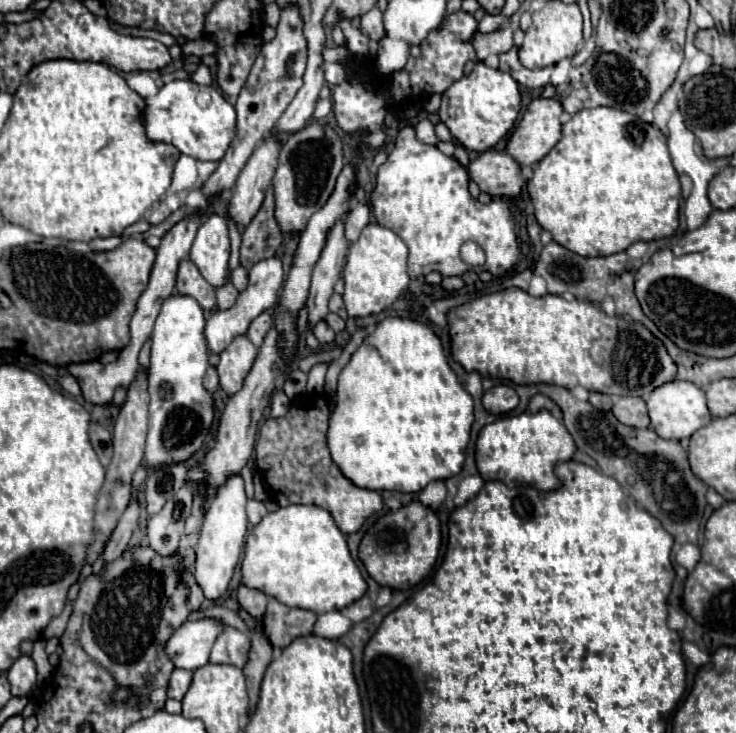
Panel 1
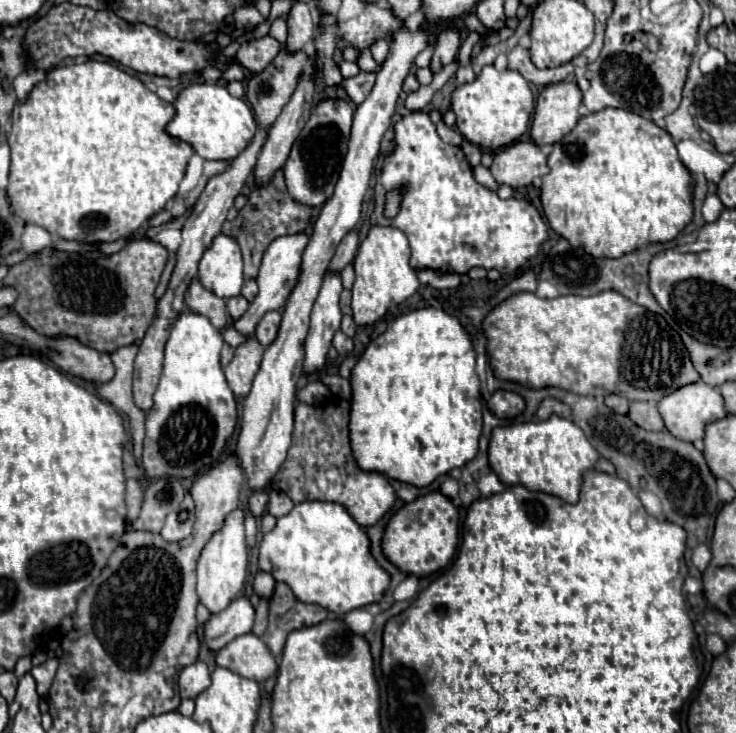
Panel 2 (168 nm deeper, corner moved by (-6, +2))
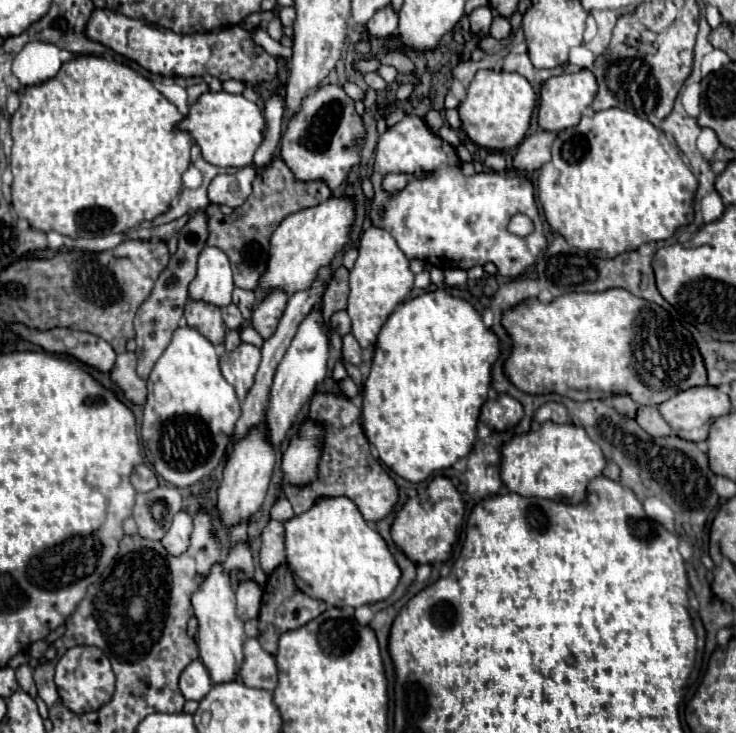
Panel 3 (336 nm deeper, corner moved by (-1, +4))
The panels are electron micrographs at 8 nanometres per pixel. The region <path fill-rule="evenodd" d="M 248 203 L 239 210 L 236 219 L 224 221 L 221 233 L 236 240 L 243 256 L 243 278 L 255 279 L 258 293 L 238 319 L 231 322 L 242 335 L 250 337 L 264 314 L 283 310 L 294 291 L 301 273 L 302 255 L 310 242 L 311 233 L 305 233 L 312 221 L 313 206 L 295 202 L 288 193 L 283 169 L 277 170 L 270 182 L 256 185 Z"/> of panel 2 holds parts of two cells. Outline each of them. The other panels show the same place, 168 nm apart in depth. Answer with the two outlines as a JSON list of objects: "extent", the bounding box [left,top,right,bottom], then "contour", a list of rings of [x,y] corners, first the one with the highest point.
[{"extent":[221,169,313,279],"contour":[[[283,169],[277,170],[270,182],[256,185],[250,192],[248,203],[239,210],[236,219],[224,221],[221,233],[236,240],[243,256],[243,278],[255,279],[261,265],[261,260],[273,240],[286,234],[305,232],[312,221],[313,206],[295,202],[288,193]]]},{"extent":[231,232,310,337],"contour":[[[305,232],[286,234],[276,238],[266,247],[258,276],[255,278],[259,288],[258,293],[253,301],[249,303],[246,312],[238,320],[231,322],[231,326],[236,328],[242,335],[250,337],[255,333],[256,325],[258,325],[264,314],[273,310],[281,311],[286,307],[288,297],[294,291],[299,280],[302,255],[310,239],[310,232],[308,234]]]}]

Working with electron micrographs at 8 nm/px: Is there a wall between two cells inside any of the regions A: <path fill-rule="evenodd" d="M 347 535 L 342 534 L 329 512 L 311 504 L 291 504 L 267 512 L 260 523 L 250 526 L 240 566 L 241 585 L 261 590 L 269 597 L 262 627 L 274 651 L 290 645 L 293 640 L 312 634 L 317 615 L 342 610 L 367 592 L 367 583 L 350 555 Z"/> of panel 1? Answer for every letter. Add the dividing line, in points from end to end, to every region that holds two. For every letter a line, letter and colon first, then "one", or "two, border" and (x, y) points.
A: two, border (269, 597), (274, 597), (290, 607), (309, 609), (316, 615)

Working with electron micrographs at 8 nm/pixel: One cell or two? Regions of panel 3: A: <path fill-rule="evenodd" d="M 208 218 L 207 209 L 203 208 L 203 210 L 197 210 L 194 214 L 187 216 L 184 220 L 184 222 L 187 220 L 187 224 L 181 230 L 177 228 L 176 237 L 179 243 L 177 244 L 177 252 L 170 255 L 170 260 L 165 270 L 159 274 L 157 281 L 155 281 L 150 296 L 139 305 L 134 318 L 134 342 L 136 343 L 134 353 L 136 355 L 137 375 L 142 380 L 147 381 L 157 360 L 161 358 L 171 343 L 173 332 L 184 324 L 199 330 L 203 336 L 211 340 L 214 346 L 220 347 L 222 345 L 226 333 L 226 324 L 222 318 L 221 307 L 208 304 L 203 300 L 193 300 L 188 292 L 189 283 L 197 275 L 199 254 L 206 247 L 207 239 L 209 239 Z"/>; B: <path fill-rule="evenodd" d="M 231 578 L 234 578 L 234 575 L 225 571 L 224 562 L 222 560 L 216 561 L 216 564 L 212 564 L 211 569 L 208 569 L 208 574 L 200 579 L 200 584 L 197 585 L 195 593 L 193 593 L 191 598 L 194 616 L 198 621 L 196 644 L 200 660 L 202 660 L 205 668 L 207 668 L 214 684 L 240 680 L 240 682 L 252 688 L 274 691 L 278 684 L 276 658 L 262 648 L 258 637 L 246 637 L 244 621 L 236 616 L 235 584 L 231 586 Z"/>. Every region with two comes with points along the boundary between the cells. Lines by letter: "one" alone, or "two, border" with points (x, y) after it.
A: two, border (190, 297), (183, 306), (185, 323)
B: two, border (246, 637), (242, 645), (243, 656), (235, 670), (235, 675), (239, 679)

